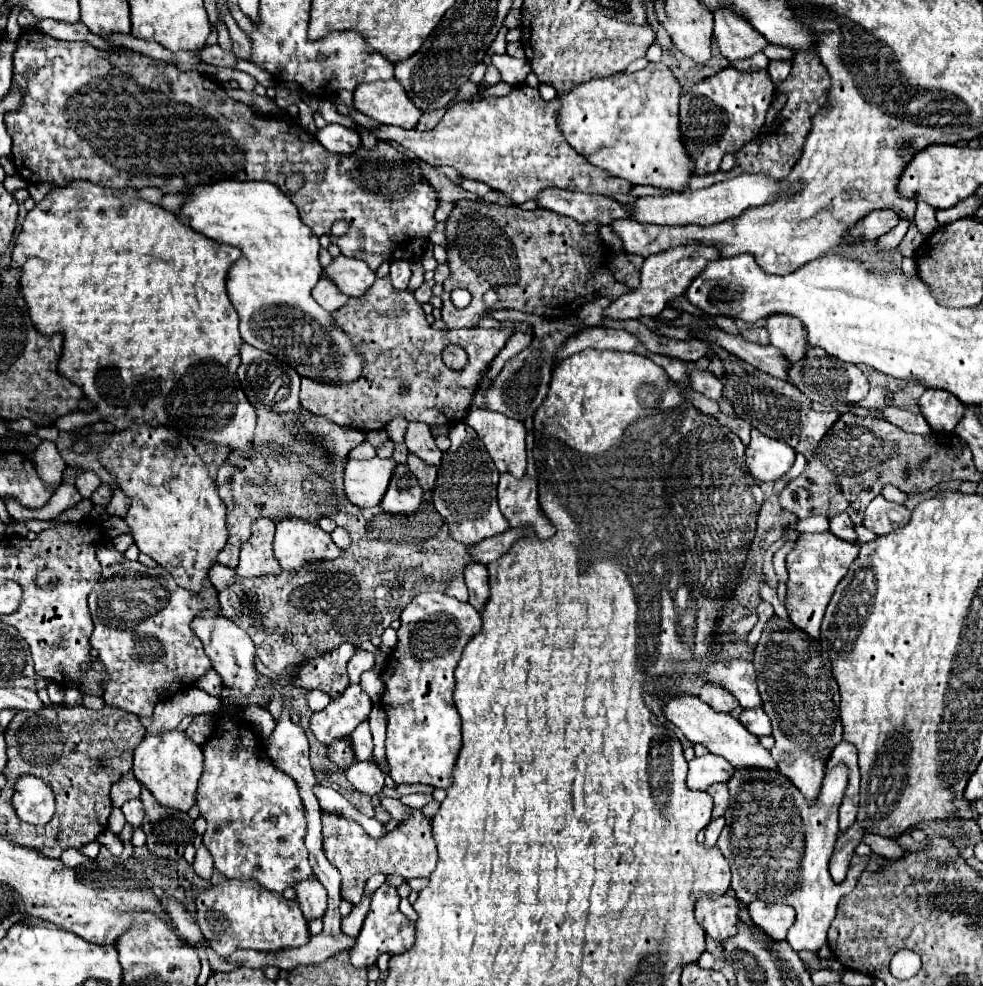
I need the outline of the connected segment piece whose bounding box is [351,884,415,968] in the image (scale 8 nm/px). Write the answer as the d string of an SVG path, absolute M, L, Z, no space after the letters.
M383 884L381 888L377 888L371 896L371 906L367 912L367 918L363 922L363 928L357 936L357 944L351 950L351 964L361 968L361 966L371 966L377 962L377 958L381 954L399 954L405 952L407 948L413 946L415 942L415 924L411 920L407 920L401 910L399 910L399 902L401 896L397 894L397 888L391 884Z

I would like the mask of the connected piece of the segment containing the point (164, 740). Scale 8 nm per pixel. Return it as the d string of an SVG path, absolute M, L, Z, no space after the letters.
M169 730L159 736L145 736L135 750L133 774L159 804L187 812L195 804L197 782L203 776L203 752L187 738L185 732Z

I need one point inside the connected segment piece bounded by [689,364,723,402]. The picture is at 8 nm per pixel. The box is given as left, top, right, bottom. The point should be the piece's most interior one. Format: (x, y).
(704, 382)

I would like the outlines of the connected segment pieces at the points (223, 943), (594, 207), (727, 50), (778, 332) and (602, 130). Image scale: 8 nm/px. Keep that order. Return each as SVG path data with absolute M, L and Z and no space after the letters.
M225 880L223 884L201 892L195 904L197 924L205 940L221 958L229 958L239 948L277 952L299 948L309 940L309 926L307 920L303 920L303 912L299 912L297 900L287 900L283 894L269 892L255 880Z
M547 188L535 198L539 208L553 210L557 214L569 216L577 222L599 222L611 224L613 220L627 218L627 206L619 204L607 196L587 196L583 192L567 192L559 188Z
M727 6L715 12L715 40L729 62L751 58L769 44L745 18Z
M771 316L767 320L767 332L771 336L771 344L787 356L787 360L797 362L805 356L809 344L807 344L807 332L803 332L803 324L799 320L791 320L791 316Z
M649 64L647 68L633 74L613 74L609 78L589 80L587 84L575 86L571 92L561 94L561 114L559 126L567 142L585 156L591 164L611 172L617 178L623 178L631 184L655 186L661 190L679 190L683 192L693 176L693 160L683 148L683 138L679 132L679 98L681 86L663 64Z

